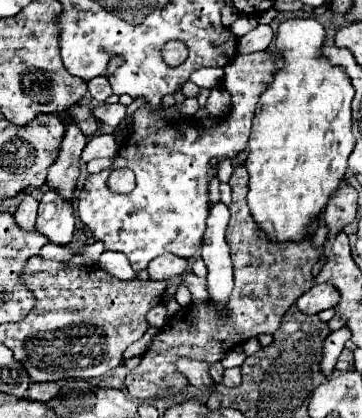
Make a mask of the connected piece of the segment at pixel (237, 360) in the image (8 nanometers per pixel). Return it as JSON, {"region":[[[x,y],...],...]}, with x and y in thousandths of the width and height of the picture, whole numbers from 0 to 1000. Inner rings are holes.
{"region":[[[633,840],[627,844],[627,859],[616,859],[610,868],[616,868],[616,878],[622,883],[638,883],[638,878],[666,878],[671,873],[671,864],[677,864],[677,844],[649,844],[649,840]]]}

